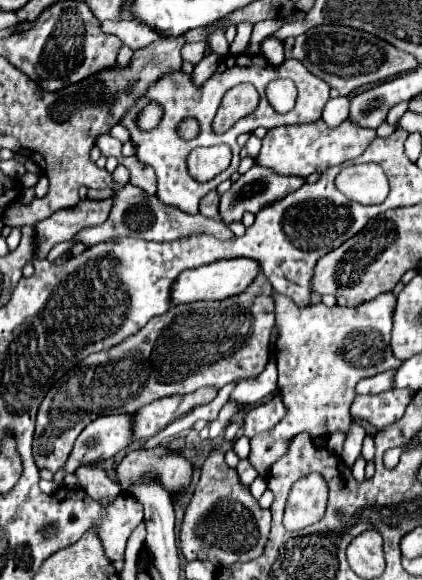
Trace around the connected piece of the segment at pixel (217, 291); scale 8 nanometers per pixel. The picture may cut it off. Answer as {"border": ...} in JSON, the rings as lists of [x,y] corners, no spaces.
{"border":[[[250,258],[218,260],[218,262],[212,262],[212,264],[200,266],[198,270],[182,272],[182,276],[178,276],[178,280],[172,286],[172,304],[230,298],[230,296],[246,290],[248,284],[252,284],[258,274],[260,274],[260,264],[258,264],[258,260],[250,260]]]}

